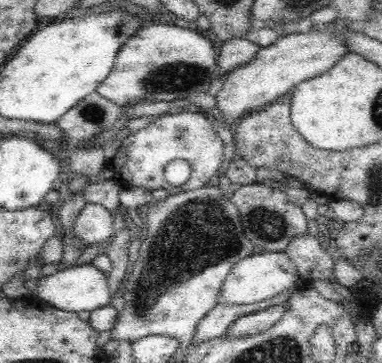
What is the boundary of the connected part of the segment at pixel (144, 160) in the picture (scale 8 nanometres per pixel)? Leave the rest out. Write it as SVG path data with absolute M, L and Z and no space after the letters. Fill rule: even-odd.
M192 110L192 112L181 112L175 115L162 114L161 117L149 123L146 128L138 130L136 134L128 134L128 137L121 142L109 165L115 173L113 180L121 186L138 186L140 188L147 188L148 190L164 188L169 195L173 195L189 190L196 190L215 183L222 158L224 158L224 144L220 136L215 132L213 123L205 117L202 111ZM176 159L186 160L191 168L191 175L182 186L172 186L172 184L166 181L166 177L164 177L164 167Z

